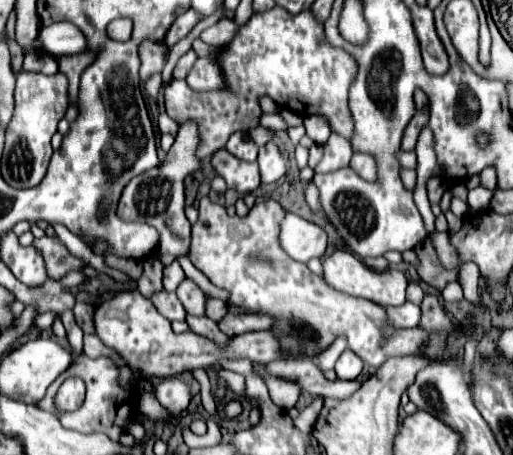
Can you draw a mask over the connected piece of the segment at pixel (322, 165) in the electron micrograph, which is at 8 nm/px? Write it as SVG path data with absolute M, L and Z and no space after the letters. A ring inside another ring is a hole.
M336 133L330 135L330 139L324 143L324 159L318 163L314 169L316 173L326 173L326 171L336 171L342 167L348 167L350 157L352 157L352 145L344 137L338 137Z

